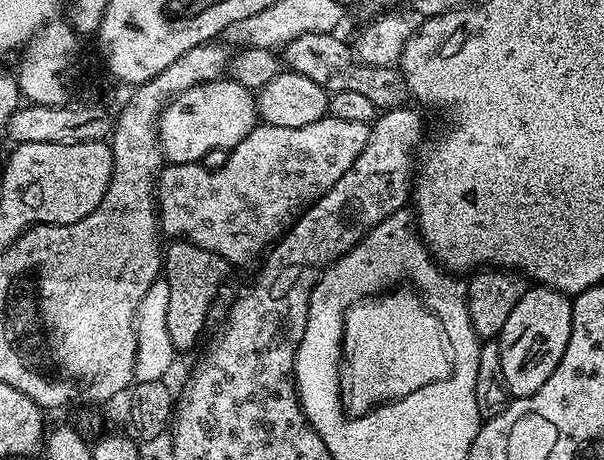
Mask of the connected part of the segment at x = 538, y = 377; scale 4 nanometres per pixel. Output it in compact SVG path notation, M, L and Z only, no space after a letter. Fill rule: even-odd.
M541 285L527 286L524 297L516 301L516 309L508 316L504 329L497 337L500 365L504 365L504 381L514 399L534 395L552 369L560 365L572 329L572 299L563 291Z

